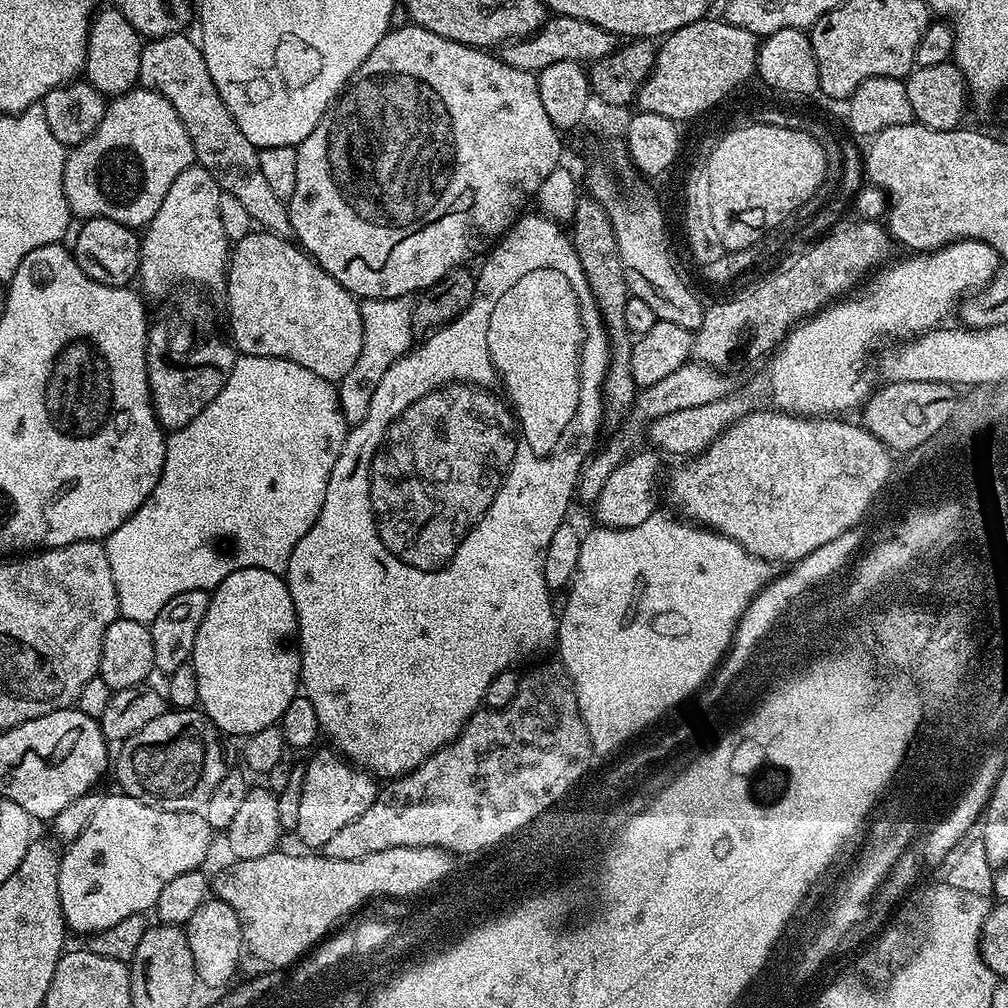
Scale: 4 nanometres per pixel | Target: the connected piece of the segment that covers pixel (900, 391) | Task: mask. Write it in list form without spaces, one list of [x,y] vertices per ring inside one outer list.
[[[894,380],[871,393],[862,405],[864,412],[863,427],[874,434],[890,450],[905,454],[931,440],[946,424],[946,419],[956,407],[957,401],[952,398],[953,385],[938,382],[902,382]]]

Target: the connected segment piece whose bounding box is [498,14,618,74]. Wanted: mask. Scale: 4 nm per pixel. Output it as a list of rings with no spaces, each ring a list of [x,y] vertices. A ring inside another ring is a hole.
[[[553,15],[547,19],[543,27],[535,35],[515,42],[508,42],[499,49],[498,55],[501,60],[514,66],[518,70],[535,72],[539,74],[543,68],[554,62],[580,62],[585,66],[591,66],[597,60],[615,52],[618,47],[617,33],[606,30],[594,22],[579,20],[573,16]]]

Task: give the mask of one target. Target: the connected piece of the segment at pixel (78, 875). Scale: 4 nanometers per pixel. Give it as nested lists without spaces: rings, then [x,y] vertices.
[[[105,795],[101,799],[86,830],[82,830],[82,834],[65,847],[68,849],[63,849],[60,858],[60,909],[71,931],[73,928],[83,934],[101,932],[122,918],[147,913],[147,908],[149,911],[155,907],[158,894],[162,894],[162,886],[178,878],[178,874],[197,871],[212,848],[214,830],[206,822],[203,811],[167,812],[143,804],[133,796],[115,795]]]

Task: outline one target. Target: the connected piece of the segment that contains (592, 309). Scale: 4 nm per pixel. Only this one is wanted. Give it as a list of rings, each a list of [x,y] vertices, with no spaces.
[[[543,214],[535,215],[521,215],[516,223],[495,241],[494,247],[496,249],[489,254],[488,261],[481,266],[480,272],[478,271],[476,276],[476,293],[470,302],[470,306],[465,308],[456,319],[444,325],[443,328],[437,328],[431,334],[425,335],[428,337],[425,338],[424,344],[417,343],[405,356],[399,356],[394,362],[394,366],[390,366],[390,370],[386,370],[386,374],[382,374],[382,378],[378,382],[378,390],[374,390],[374,398],[370,398],[370,410],[366,410],[366,418],[362,418],[362,422],[349,431],[346,442],[338,454],[338,462],[334,462],[334,470],[330,474],[330,482],[326,486],[326,502],[322,502],[322,510],[318,514],[316,524],[310,526],[308,533],[296,543],[288,559],[286,579],[290,598],[294,602],[294,610],[296,611],[303,695],[307,696],[308,701],[314,706],[314,714],[318,714],[321,733],[332,739],[333,745],[331,744],[331,747],[343,756],[349,764],[355,764],[357,768],[364,769],[365,772],[376,778],[381,778],[380,776],[388,776],[384,778],[405,776],[407,772],[413,772],[430,754],[434,754],[444,745],[452,743],[456,735],[468,723],[470,717],[480,711],[484,704],[486,686],[490,686],[490,682],[494,682],[494,678],[498,674],[507,672],[516,666],[512,664],[518,663],[523,656],[528,656],[531,652],[546,647],[551,640],[553,643],[558,636],[558,616],[555,611],[552,613],[552,600],[548,597],[550,589],[544,577],[544,559],[546,558],[546,550],[550,546],[550,538],[554,538],[554,530],[558,530],[558,526],[565,523],[567,516],[564,515],[568,512],[568,503],[571,502],[572,496],[574,500],[574,493],[578,488],[580,469],[584,467],[590,453],[597,447],[596,435],[599,434],[600,426],[602,427],[604,420],[605,399],[602,389],[604,377],[608,372],[610,351],[604,320],[600,316],[600,309],[596,307],[595,298],[587,284],[586,274],[583,273],[582,262],[578,258],[569,233],[565,229],[563,232],[560,229],[563,227],[557,221]]]

